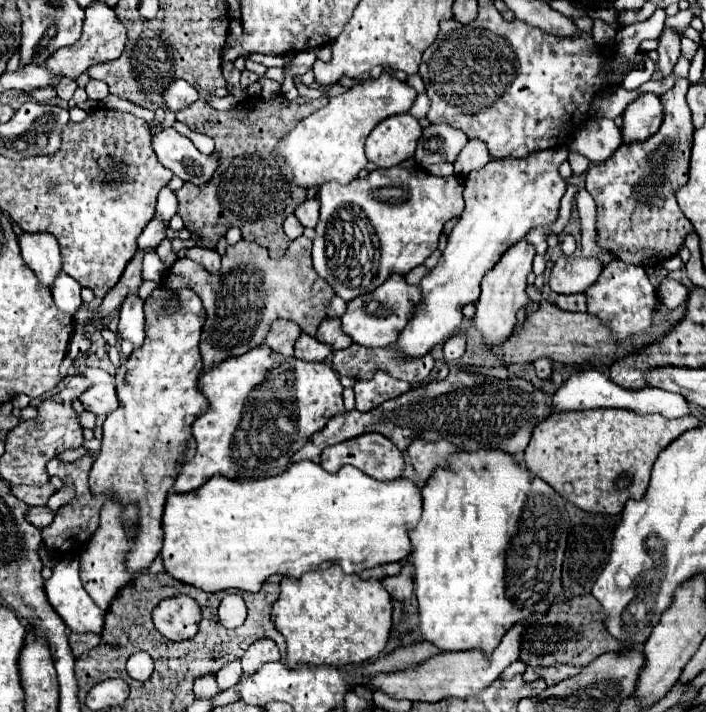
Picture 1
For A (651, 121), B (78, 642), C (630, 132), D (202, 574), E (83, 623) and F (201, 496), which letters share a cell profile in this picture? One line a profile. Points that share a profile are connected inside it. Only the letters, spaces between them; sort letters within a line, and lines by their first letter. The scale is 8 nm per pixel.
A C
B
D F
E

